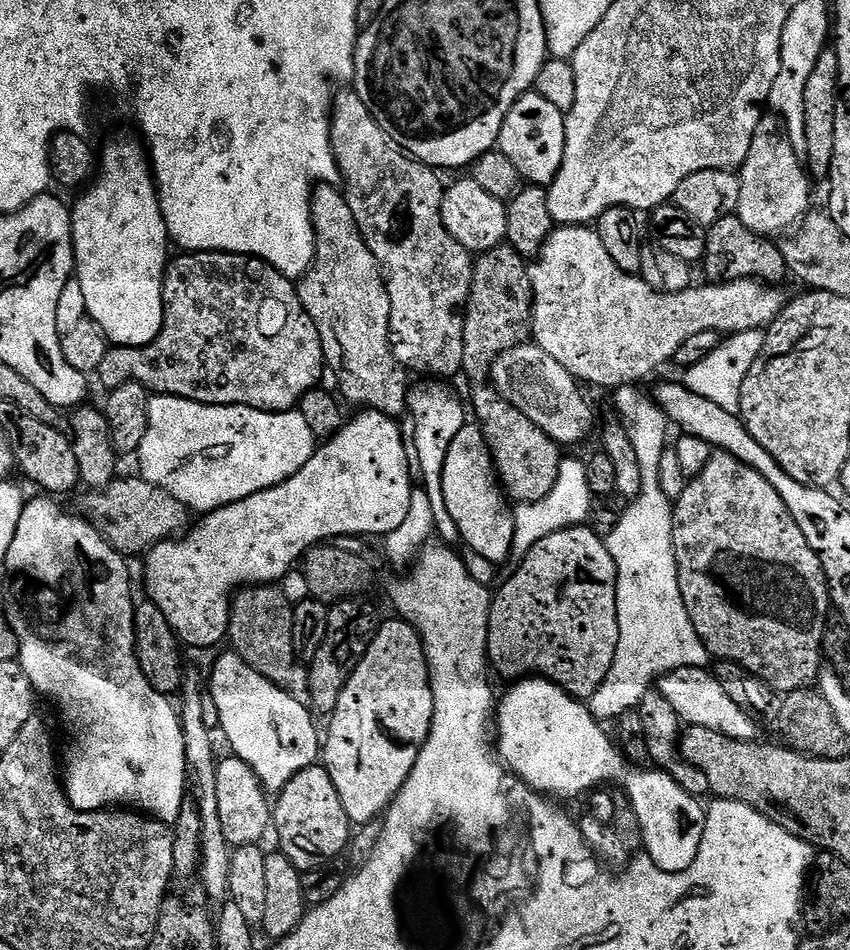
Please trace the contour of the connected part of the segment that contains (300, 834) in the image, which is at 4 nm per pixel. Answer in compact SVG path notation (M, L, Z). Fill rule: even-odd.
M319 763L312 764L306 770L294 774L290 782L279 792L274 800L274 836L279 851L284 853L294 866L301 870L317 868L327 864L341 855L340 851L348 844L348 815L342 810L342 798L338 798L338 790L334 790L334 782L330 782L330 774Z

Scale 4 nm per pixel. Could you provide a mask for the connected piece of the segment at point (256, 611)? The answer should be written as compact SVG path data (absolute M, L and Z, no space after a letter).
M249 586L237 592L232 601L226 640L231 651L240 656L242 662L246 662L246 666L258 670L262 678L286 690L290 698L307 701L310 682L307 667L301 663L294 650L293 607L293 601L288 601L287 594L280 586Z

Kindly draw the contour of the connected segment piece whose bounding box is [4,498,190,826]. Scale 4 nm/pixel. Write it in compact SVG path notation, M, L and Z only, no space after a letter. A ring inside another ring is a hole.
M40 498L44 500L29 499L22 510L22 518L18 521L18 530L14 533L14 542L10 545L10 554L6 554L6 579L9 580L8 593L5 594L4 600L8 603L6 615L10 626L14 630L14 634L18 638L18 646L20 647L20 655L18 657L22 670L26 670L26 678L32 683L33 690L36 691L37 697L49 700L56 707L56 712L60 715L60 720L64 723L64 732L68 735L68 745L65 746L64 752L62 748L62 783L64 785L64 795L68 798L68 803L80 812L99 812L101 810L111 809L113 806L123 806L128 810L135 810L140 814L147 814L151 819L161 820L163 824L175 825L178 814L182 810L182 802L186 798L186 789L189 787L188 767L186 766L186 746L184 745L184 735L182 734L182 726L180 725L180 717L177 709L174 707L173 701L162 693L156 692L154 686L150 686L150 682L146 682L146 674L142 674L142 666L136 657L136 631L134 630L134 614L136 613L136 604L132 600L132 580L128 577L129 561L120 553L114 551L110 546L110 542L106 542L106 538L102 538L102 534L98 534L98 530L89 520L85 520L79 514L67 516L64 513L63 503L57 502L52 498Z

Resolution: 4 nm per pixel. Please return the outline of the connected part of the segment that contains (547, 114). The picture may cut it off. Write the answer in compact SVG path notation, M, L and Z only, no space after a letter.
M529 90L521 96L520 101L506 114L506 122L502 122L499 151L514 162L514 166L520 171L521 177L529 185L547 186L558 174L562 166L562 154L566 150L566 126L565 113L546 102L535 90Z

